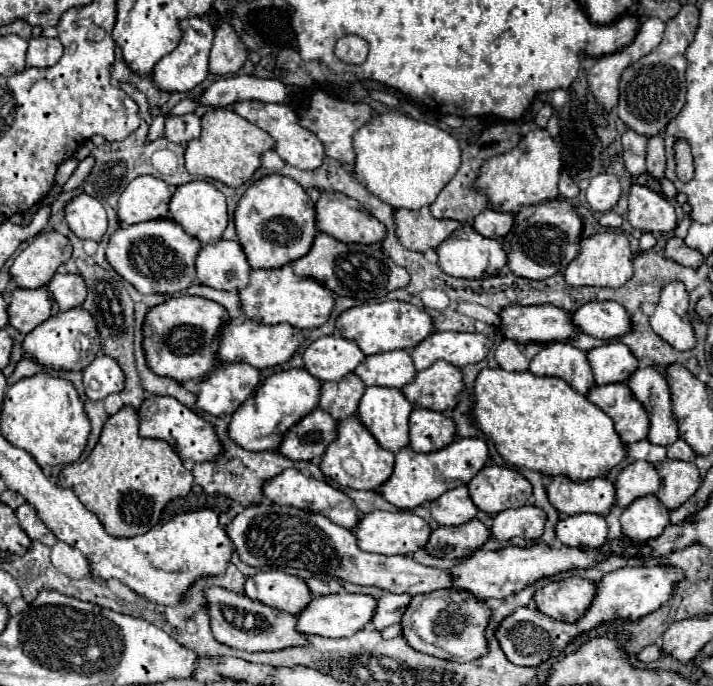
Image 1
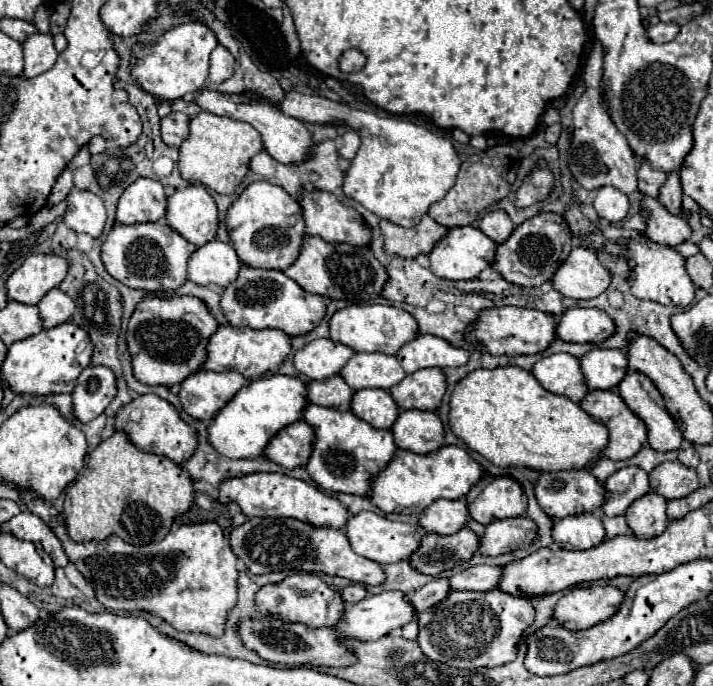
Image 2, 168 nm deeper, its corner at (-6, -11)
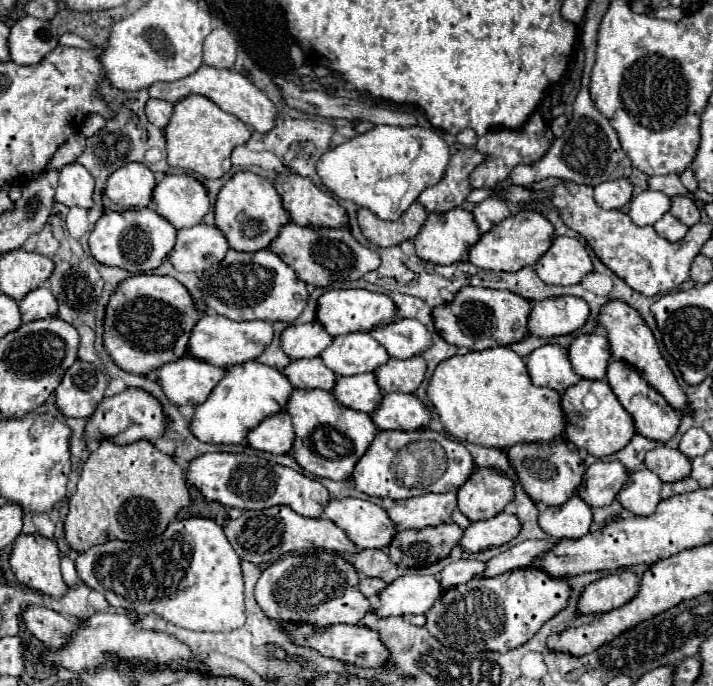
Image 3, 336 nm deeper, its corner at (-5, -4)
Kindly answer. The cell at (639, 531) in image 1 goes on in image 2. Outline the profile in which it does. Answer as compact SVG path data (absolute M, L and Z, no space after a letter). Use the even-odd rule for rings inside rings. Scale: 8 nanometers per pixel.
M648 491L626 509L626 521L636 537L650 539L666 529L666 499Z

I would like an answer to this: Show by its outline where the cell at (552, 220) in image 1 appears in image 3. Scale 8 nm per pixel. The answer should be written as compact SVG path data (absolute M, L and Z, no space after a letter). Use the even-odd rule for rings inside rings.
M521 210L521 212L505 218L491 232L483 234L479 238L479 242L471 246L467 260L485 270L517 272L525 266L535 266L539 262L539 258L543 258L547 254L553 240L555 240L555 228L543 214L539 214L535 210Z

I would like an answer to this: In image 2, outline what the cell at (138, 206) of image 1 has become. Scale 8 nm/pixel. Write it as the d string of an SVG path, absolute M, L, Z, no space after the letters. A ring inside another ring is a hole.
M138 179L118 199L116 219L124 225L160 221L166 213L166 193L156 179Z

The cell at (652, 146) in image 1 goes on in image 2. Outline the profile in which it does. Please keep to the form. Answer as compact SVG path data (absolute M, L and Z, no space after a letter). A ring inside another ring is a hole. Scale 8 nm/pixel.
M668 173L668 181L660 189L658 201L672 213L672 215L684 215L682 213L682 185L678 173Z

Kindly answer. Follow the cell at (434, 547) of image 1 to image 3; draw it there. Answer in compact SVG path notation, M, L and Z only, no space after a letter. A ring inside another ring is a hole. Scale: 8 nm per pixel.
M445 522L433 528L403 530L389 544L389 558L397 566L425 568L451 554L463 538L463 528L455 522Z

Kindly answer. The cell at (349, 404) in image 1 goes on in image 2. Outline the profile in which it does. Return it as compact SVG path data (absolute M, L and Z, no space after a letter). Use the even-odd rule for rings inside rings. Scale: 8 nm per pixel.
M332 377L324 381L306 381L308 401L322 407L332 407L340 411L348 411L352 403L354 391L342 377Z

